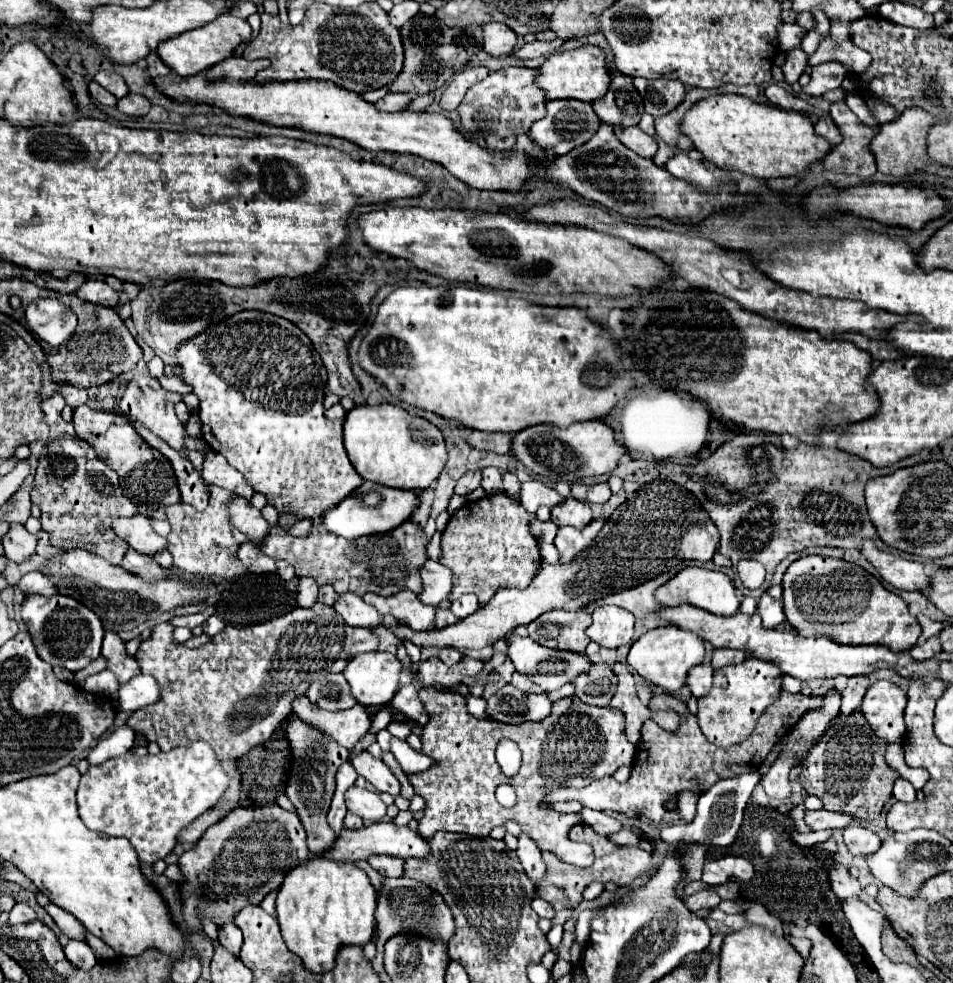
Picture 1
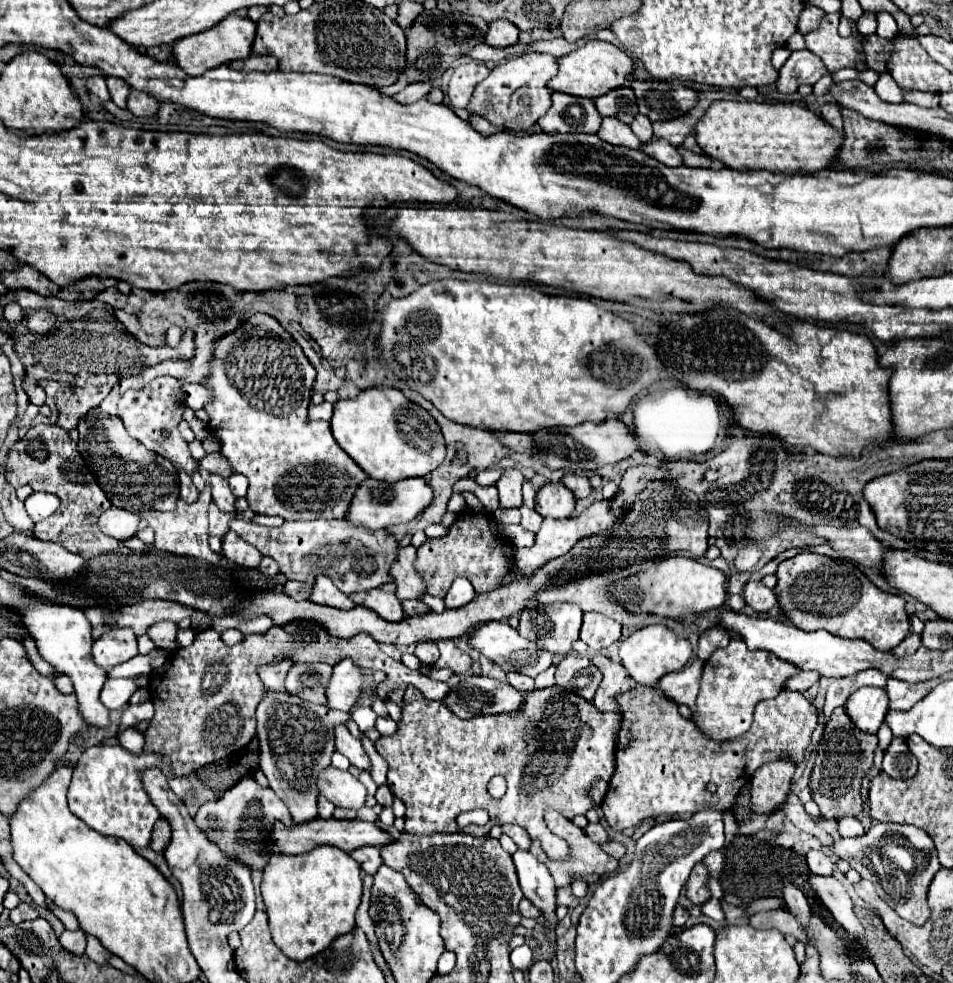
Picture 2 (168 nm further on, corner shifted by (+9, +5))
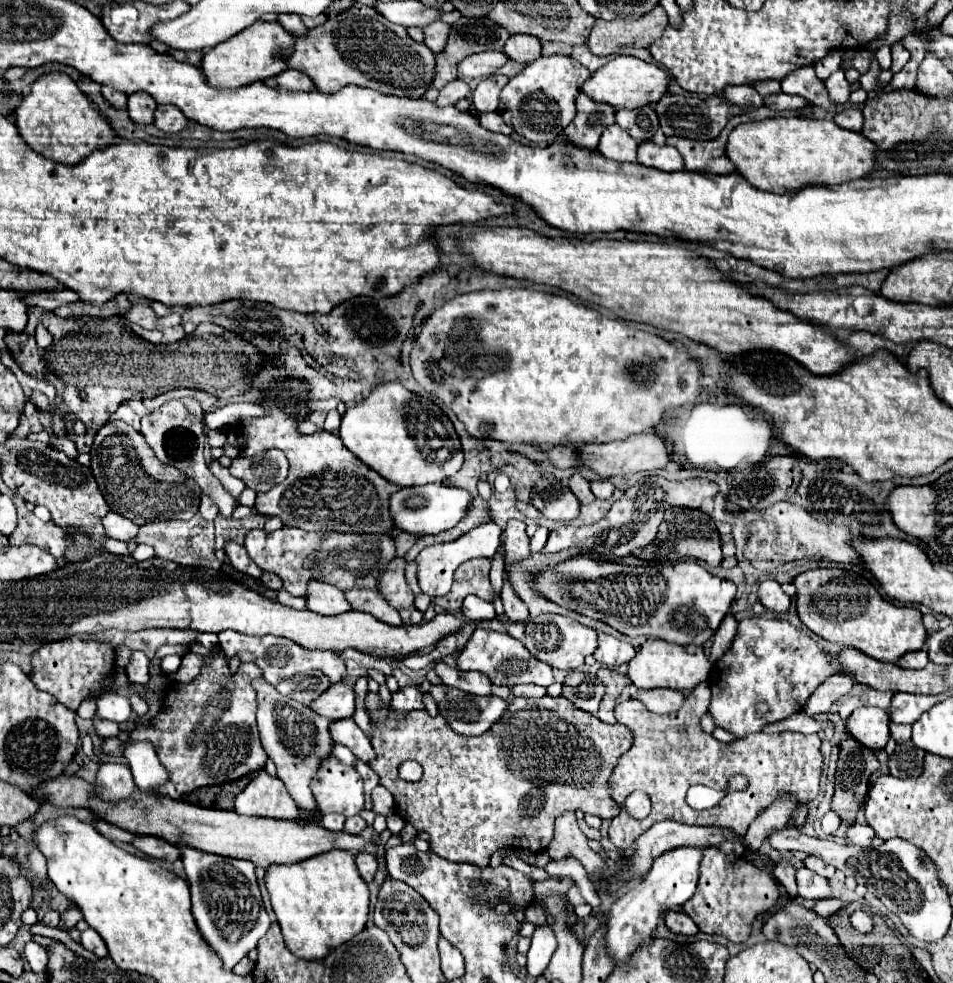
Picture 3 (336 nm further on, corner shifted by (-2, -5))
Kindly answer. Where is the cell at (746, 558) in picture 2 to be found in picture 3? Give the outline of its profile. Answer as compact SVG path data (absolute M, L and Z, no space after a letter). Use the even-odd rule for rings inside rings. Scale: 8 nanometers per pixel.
M789 501L773 503L773 507L767 507L761 519L749 523L747 531L749 531L749 537L747 537L743 555L755 569L763 573L773 573L777 565L797 561L803 557L819 557L819 559L835 561L835 563L859 561L857 551L851 547L851 535L847 533L845 527L817 521L815 517L809 515L809 511Z

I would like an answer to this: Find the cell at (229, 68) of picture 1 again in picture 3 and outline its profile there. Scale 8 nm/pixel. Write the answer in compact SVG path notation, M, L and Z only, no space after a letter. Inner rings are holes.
M287 69L287 71L267 79L265 85L275 87L275 89L285 89L285 91L313 91L315 89L313 81L305 73L295 71L295 69Z

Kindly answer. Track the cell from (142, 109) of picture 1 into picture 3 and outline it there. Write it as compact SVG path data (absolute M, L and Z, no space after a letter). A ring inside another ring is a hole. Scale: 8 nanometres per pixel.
M159 105L155 111L155 125L167 133L179 133L187 127L187 117L175 105Z

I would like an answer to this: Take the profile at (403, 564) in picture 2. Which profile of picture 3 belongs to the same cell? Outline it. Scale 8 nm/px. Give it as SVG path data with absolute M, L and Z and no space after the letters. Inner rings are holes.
M395 557L393 563L389 563L389 567L381 573L379 587L377 587L383 599L389 601L395 609L413 605L413 591L409 589L403 571L405 571L405 559Z

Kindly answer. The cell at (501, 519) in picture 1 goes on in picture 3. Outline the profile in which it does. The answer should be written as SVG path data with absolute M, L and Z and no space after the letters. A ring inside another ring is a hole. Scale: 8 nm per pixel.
M483 557L461 563L455 571L455 581L453 581L451 591L439 599L433 599L433 597L427 597L425 593L421 593L421 589L417 587L417 577L415 577L417 567L413 561L405 565L405 577L407 577L409 587L415 593L415 607L419 611L427 611L427 605L431 605L431 603L437 603L443 609L455 611L461 607L461 603L467 595L477 595L485 601L493 601L493 591L491 591L491 583L489 583L489 567L491 567L489 559L483 559Z

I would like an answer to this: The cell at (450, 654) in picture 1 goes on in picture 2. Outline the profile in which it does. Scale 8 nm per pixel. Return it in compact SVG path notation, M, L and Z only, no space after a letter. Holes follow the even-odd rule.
M418 643L414 653L426 665L434 665L438 661L438 657L440 657L440 651L438 651L436 643Z

